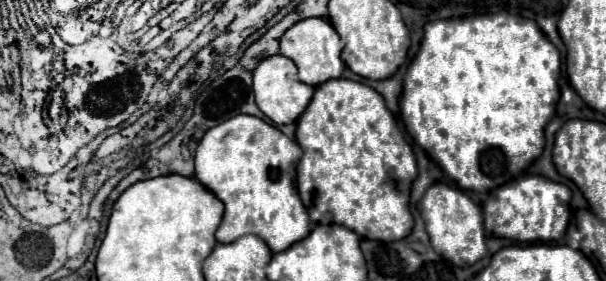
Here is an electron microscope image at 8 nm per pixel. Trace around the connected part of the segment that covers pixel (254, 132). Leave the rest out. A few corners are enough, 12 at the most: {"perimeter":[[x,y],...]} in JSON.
{"perimeter":[[262,118],[206,132],[194,178],[224,204],[216,240],[284,252],[310,232],[302,148]]}

